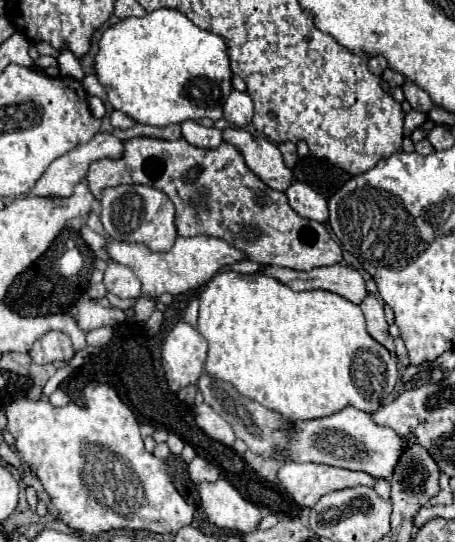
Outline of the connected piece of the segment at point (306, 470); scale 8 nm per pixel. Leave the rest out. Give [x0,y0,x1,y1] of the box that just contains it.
[278,462,374,508]

